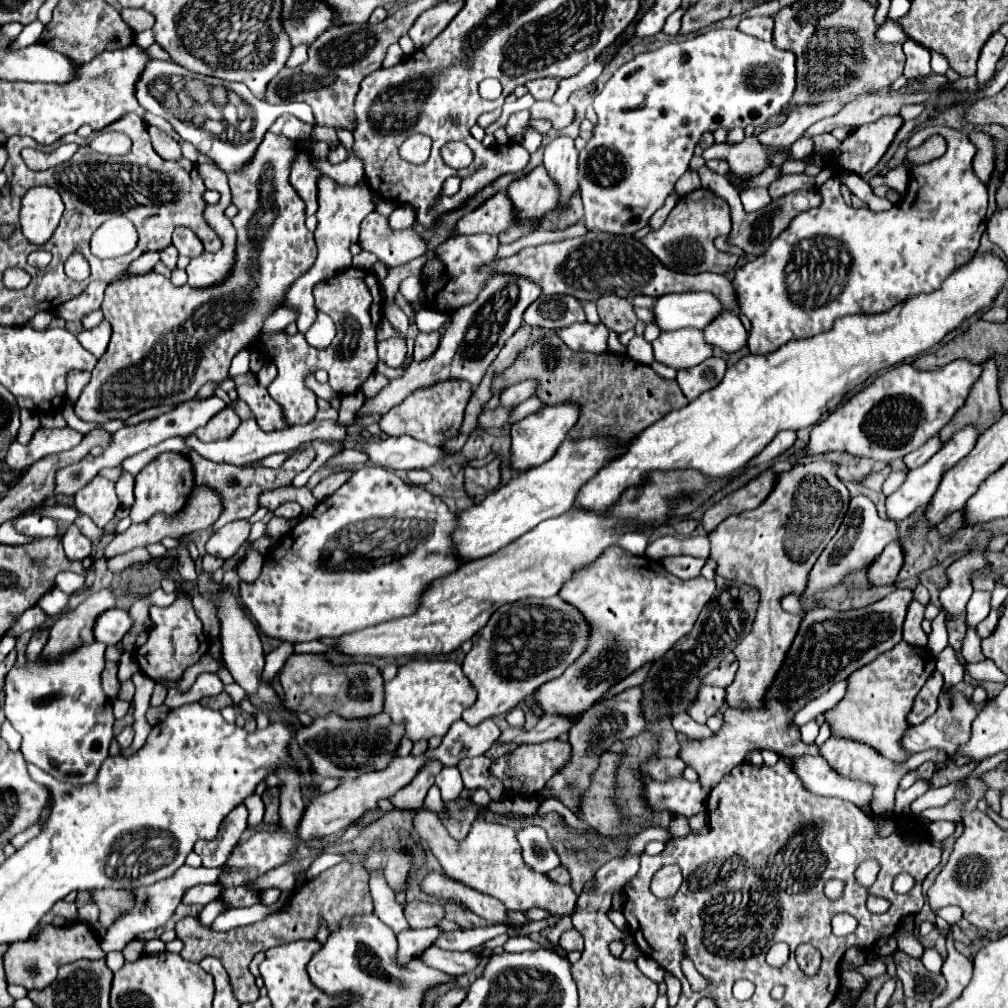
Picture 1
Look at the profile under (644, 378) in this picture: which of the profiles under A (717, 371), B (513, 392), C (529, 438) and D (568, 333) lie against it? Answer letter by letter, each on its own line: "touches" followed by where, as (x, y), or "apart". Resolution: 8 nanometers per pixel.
A: touches (681, 390)
B: touches (522, 381)
C: touches (564, 403)
D: touches (576, 349)

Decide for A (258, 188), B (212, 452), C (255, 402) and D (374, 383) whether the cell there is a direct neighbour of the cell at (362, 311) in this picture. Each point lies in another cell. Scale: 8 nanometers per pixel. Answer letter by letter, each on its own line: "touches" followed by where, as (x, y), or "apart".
A: touches (255, 340)
B: touches (301, 424)
C: touches (279, 405)
D: touches (365, 380)

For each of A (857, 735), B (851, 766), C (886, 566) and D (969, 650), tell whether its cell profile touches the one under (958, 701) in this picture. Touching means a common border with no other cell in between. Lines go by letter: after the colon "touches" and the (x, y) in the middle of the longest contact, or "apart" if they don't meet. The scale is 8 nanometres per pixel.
A: touches (901, 740)
B: touches (935, 749)
C: apart
D: apart

